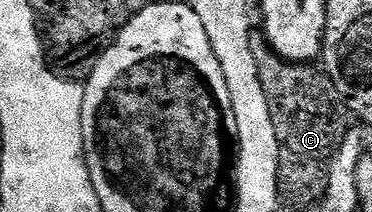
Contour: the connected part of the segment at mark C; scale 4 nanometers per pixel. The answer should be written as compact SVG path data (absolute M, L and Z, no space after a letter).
M251 33L251 52L259 64L259 80L267 96L269 115L277 133L277 188L285 194L324 194L329 166L343 138L351 129L351 115L344 98L324 69L304 62L286 62L269 46L264 33Z

